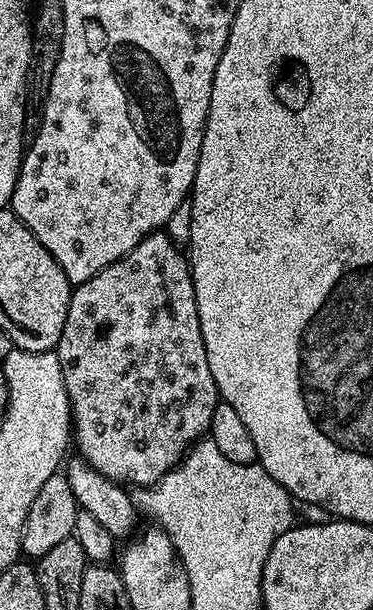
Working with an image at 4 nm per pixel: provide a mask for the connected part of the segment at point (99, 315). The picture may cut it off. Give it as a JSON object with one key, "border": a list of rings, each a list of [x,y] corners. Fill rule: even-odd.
{"border":[[[164,231],[148,233],[138,245],[127,251],[127,255],[115,259],[115,263],[103,267],[99,275],[91,275],[91,279],[73,289],[67,307],[67,323],[63,323],[63,335],[55,352],[69,396],[71,437],[75,442],[75,449],[77,445],[76,452],[107,479],[126,487],[134,487],[133,485],[151,487],[156,481],[163,479],[163,475],[171,472],[190,448],[208,434],[211,415],[215,415],[219,394],[215,387],[215,379],[211,379],[211,367],[207,367],[207,351],[203,347],[203,331],[199,327],[199,307],[195,303],[193,273],[189,270],[186,254],[169,238],[168,233]]]}

